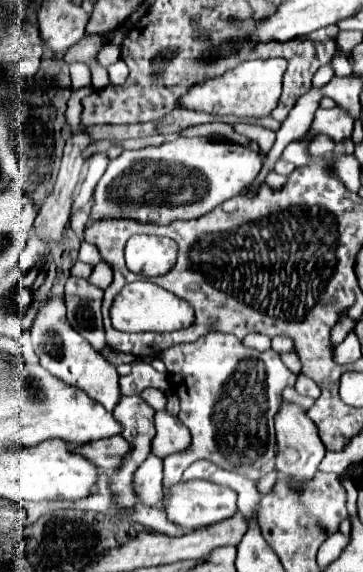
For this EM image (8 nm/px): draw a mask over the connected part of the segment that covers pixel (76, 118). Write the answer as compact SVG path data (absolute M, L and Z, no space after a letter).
M86 86L86 88L82 88L82 90L74 90L72 96L70 96L70 100L68 100L68 108L66 108L64 118L66 118L66 124L68 124L72 130L80 126L80 112L82 112L82 110L80 110L80 102L82 102L84 96L90 94L90 90L92 90L92 86Z

